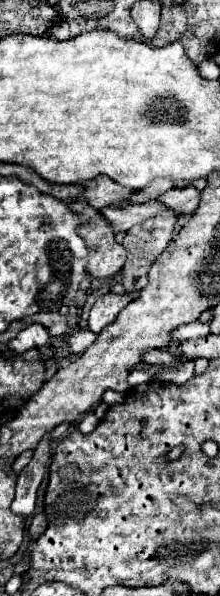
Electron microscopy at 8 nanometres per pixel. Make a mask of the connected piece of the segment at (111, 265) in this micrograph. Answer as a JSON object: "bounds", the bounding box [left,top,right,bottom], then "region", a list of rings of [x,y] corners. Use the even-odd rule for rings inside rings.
{"bounds":[70,201,126,277],"region":[[[74,201],[74,203],[70,203],[70,209],[78,211],[82,215],[82,219],[84,219],[82,227],[80,227],[80,235],[82,235],[82,239],[86,241],[86,245],[90,249],[90,255],[88,255],[88,273],[92,277],[112,277],[112,275],[116,275],[124,267],[126,249],[120,243],[116,243],[110,221],[98,209],[94,209],[86,201]]]}

